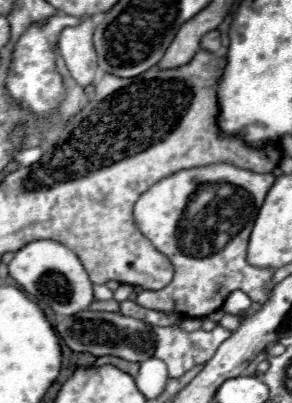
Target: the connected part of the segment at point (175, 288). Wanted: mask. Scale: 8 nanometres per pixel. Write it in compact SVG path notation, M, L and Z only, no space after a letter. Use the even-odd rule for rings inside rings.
M210 164L202 168L180 170L172 176L166 176L152 184L134 206L134 224L136 228L154 244L158 252L168 256L174 266L172 282L158 292L140 292L136 296L136 304L142 308L158 310L170 316L188 316L188 318L204 318L222 308L226 296L234 290L242 290L256 304L266 304L272 294L270 280L274 270L258 268L248 264L246 250L248 238L254 226L254 216L258 214L266 192L274 184L274 174L256 174L232 164Z

